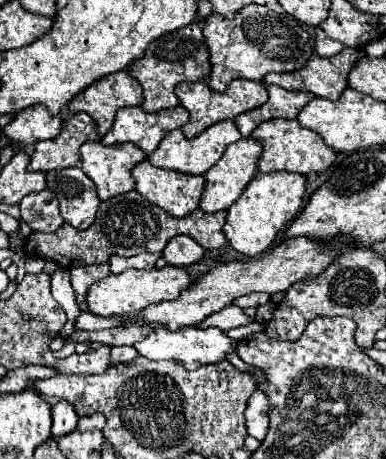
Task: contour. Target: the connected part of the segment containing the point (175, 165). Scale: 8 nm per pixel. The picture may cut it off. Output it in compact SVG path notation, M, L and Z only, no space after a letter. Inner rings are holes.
M220 121L208 127L208 131L202 131L196 139L186 139L182 131L170 131L170 135L160 141L160 147L148 157L148 161L160 169L170 169L170 171L186 173L186 175L204 175L212 165L220 161L226 147L230 143L236 143L240 137L242 135L236 129L234 121Z

